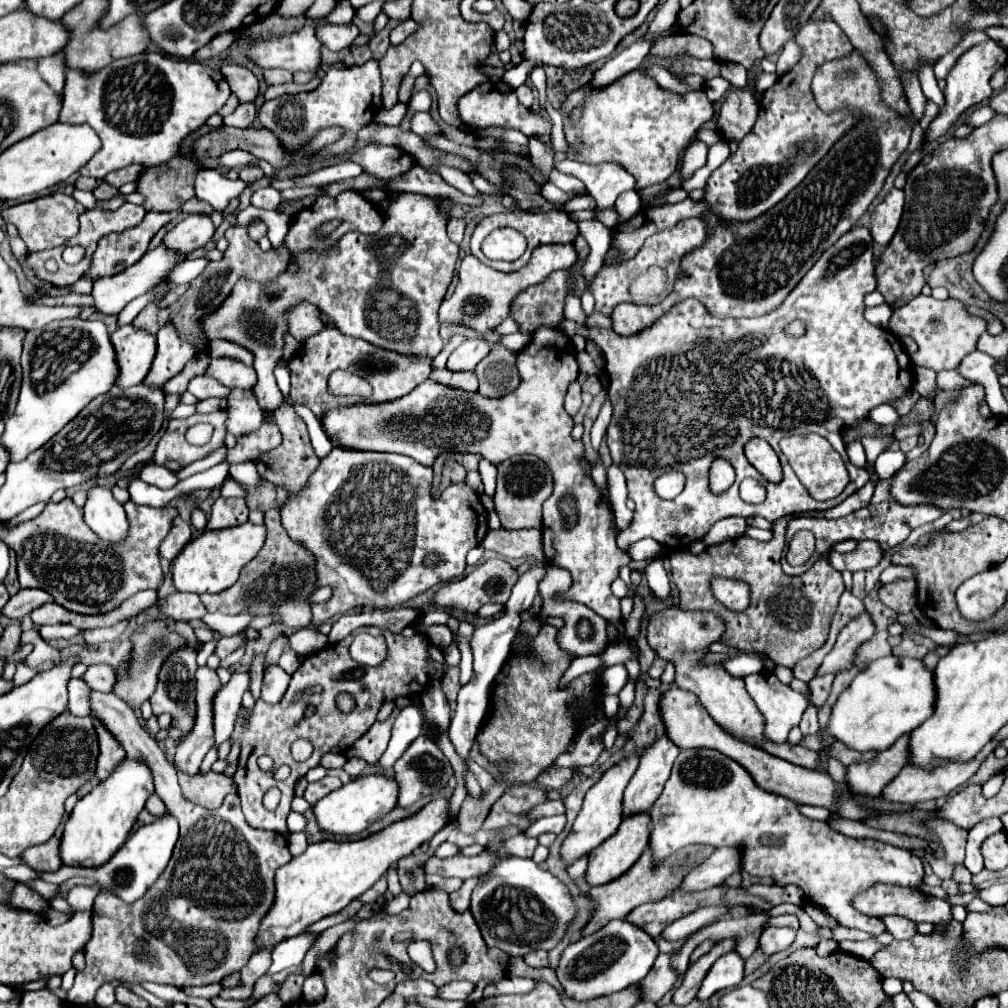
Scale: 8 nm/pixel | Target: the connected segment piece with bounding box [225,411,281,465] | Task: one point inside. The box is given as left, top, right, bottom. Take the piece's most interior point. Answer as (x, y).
(251, 447)

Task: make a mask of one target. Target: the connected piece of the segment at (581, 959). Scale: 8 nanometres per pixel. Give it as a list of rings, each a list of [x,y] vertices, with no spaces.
[[[611,921],[593,935],[571,943],[563,951],[555,973],[563,987],[563,995],[577,1001],[589,1001],[639,983],[653,967],[657,955],[655,941],[643,929],[627,921]]]

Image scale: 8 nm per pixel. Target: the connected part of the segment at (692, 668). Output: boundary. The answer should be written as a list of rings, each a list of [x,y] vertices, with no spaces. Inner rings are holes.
[[[673,605],[665,611],[655,613],[649,619],[647,639],[659,657],[675,663],[675,669],[677,669],[675,685],[695,693],[697,699],[701,701],[701,705],[707,709],[707,713],[725,731],[729,731],[731,735],[735,735],[737,739],[741,739],[745,743],[757,745],[759,749],[775,755],[775,757],[781,757],[789,763],[815,769],[815,765],[817,765],[817,753],[815,751],[809,751],[801,745],[791,745],[791,743],[773,743],[771,739],[765,737],[765,719],[763,719],[761,711],[757,711],[757,705],[753,705],[753,699],[747,695],[743,679],[731,677],[721,667],[721,663],[699,665],[699,659],[705,657],[705,649],[721,637],[723,629],[725,629],[723,621],[711,611],[681,611],[679,607]]]

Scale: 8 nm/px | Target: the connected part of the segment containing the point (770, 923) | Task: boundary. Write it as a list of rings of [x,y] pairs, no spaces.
[[[779,915],[779,917],[767,919],[767,923],[763,927],[765,929],[767,927],[793,927],[793,929],[799,929],[799,921],[797,921],[795,915]]]

